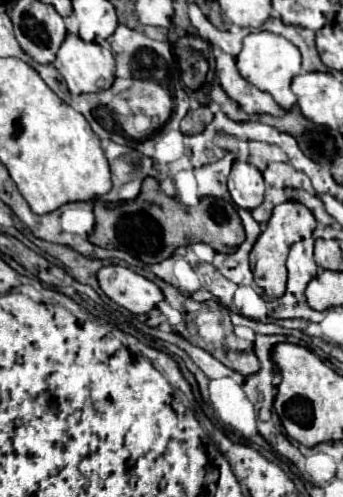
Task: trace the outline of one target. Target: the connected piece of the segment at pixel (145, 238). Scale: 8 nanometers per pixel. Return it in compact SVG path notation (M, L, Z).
M146 178L142 182L142 192L128 202L108 204L102 200L94 202L96 226L90 234L90 242L100 248L116 248L126 250L128 254L140 258L146 264L162 262L174 254L178 246L186 246L190 242L206 242L216 252L234 252L236 246L244 242L244 228L234 204L222 198L206 198L206 204L198 204L196 208L188 208L176 198L166 196L154 178Z

